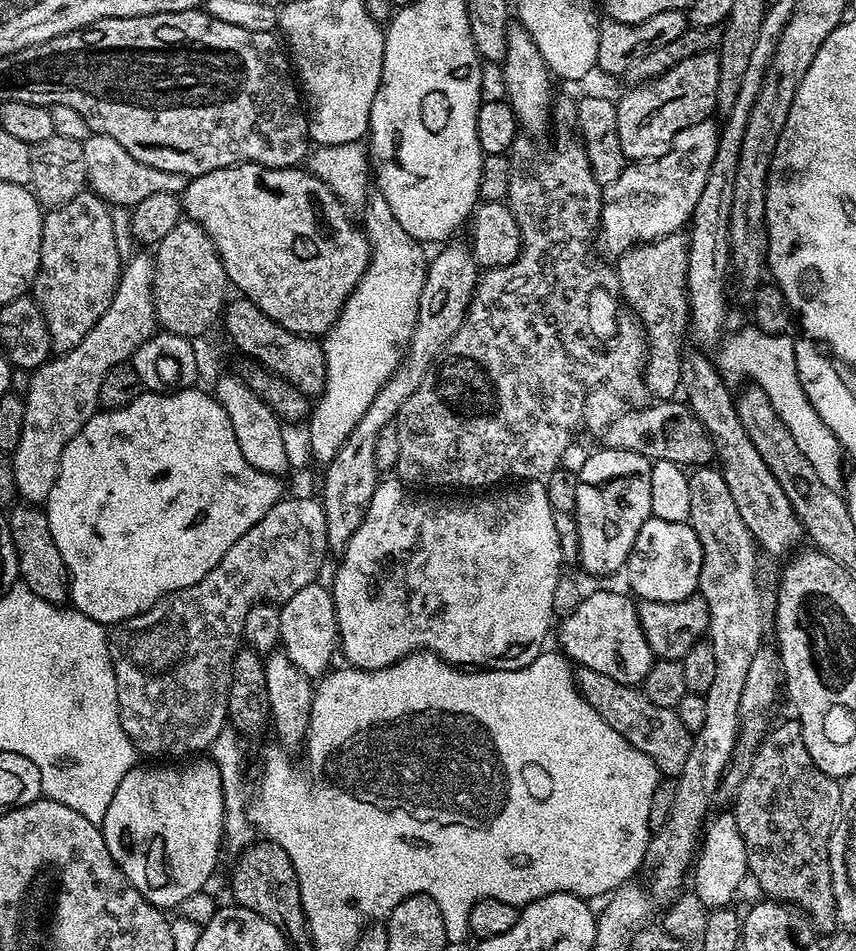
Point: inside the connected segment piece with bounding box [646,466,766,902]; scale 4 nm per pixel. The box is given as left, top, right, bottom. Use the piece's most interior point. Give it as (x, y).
(729, 553)

